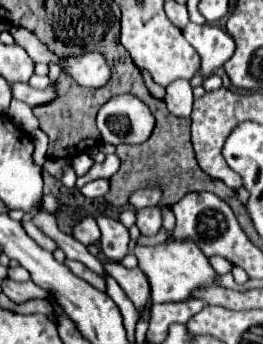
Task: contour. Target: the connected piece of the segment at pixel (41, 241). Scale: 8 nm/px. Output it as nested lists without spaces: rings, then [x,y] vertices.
[[[26,221],[26,223],[22,223],[22,225],[24,225],[26,233],[28,233],[40,247],[44,247],[46,251],[54,251],[54,249],[56,249],[56,243],[54,243],[50,237],[46,237],[44,233],[40,233],[40,229],[36,229],[36,225],[32,225],[32,221]]]

